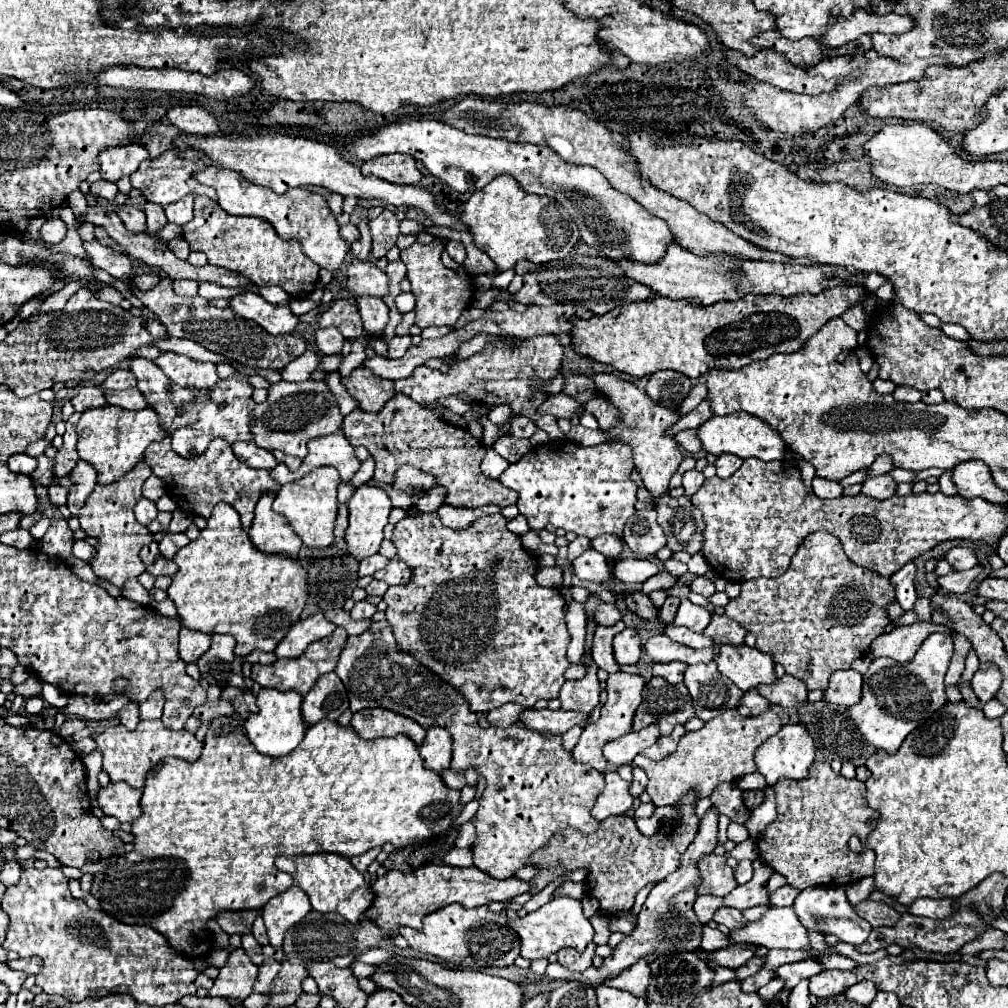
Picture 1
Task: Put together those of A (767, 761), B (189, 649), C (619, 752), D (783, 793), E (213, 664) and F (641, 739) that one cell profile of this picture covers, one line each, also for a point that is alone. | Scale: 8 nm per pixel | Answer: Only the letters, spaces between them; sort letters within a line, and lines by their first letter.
A
B
C F
D
E

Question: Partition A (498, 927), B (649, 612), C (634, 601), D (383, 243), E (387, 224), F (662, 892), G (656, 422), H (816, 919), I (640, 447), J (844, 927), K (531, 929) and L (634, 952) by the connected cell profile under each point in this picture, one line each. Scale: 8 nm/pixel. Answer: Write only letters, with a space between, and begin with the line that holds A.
A
B C
D E
F L
G I
H J
K

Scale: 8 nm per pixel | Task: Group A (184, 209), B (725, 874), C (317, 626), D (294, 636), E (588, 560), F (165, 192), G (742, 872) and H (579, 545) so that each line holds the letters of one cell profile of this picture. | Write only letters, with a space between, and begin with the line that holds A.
A
B
C D
E
F
G
H

